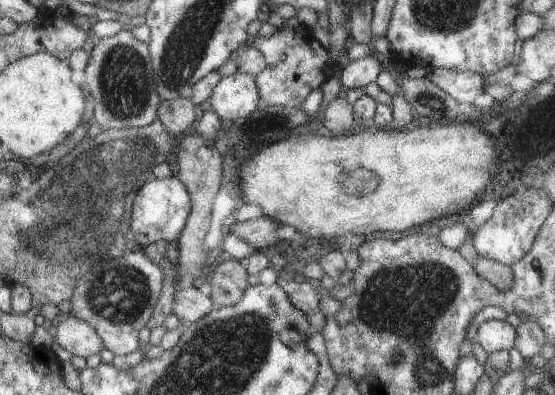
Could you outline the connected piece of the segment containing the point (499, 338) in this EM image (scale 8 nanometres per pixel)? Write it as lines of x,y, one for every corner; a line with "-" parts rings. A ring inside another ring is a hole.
485,319
477,327
473,340
488,355
496,350
509,350
513,347
515,335
514,327
507,321

